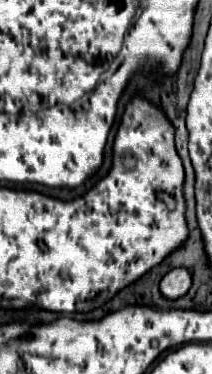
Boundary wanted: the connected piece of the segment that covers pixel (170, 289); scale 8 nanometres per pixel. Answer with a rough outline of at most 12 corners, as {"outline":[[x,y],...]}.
{"outline":[[171,270],[159,284],[161,296],[181,298],[191,288],[191,272]]}

